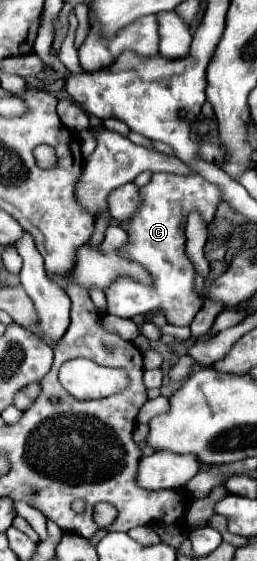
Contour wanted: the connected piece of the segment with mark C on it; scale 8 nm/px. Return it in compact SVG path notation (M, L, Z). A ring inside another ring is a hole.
M158 172L150 180L148 186L142 186L142 204L136 216L128 224L128 246L126 256L140 262L154 278L154 288L136 284L136 280L120 278L106 290L108 314L120 318L132 318L138 314L148 314L152 310L164 310L164 316L170 324L160 328L162 335L172 335L180 340L190 338L188 324L202 308L202 298L194 294L194 266L184 254L184 232L180 230L182 218L190 214L190 210L200 210L204 222L210 222L220 204L220 188L216 184L208 184L202 176L176 176ZM150 258L150 260L146 260ZM184 326L184 328L178 328Z

